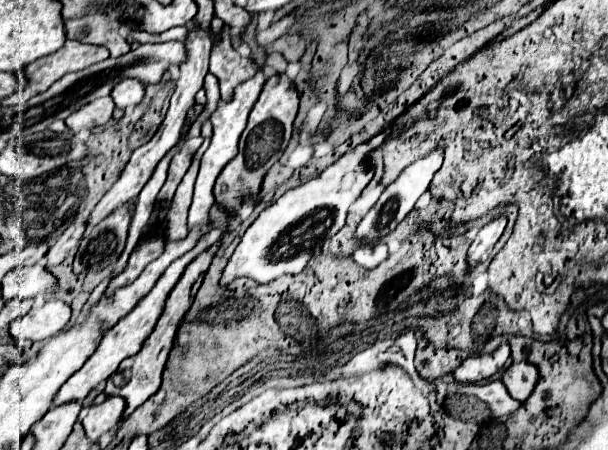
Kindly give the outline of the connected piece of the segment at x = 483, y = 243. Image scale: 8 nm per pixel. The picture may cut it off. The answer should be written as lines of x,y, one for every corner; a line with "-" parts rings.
499,216
497,220
489,222
487,226
483,226
479,230
479,234
473,240
473,244
469,248
469,254
467,254
467,266
469,266
467,270
473,270
481,262
483,254
497,244
497,240
501,238
501,234
505,230
505,224
507,224
507,218
505,216

